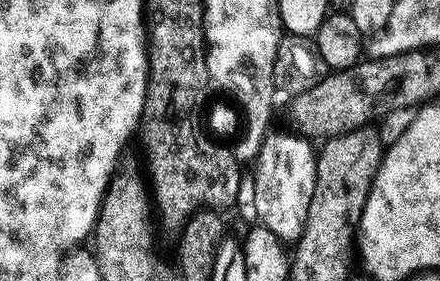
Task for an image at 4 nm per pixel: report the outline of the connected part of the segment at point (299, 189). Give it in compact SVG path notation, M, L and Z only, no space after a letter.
M279 131L276 135L275 132L268 134L267 138L263 140L263 144L259 146L257 152L259 164L253 170L256 183L254 214L259 214L258 222L269 228L279 241L285 241L285 239L295 241L302 236L305 217L309 213L309 197L313 197L317 151L314 146L311 148L312 140L310 138L300 135L290 135L287 131Z

